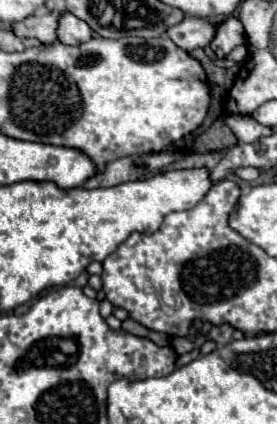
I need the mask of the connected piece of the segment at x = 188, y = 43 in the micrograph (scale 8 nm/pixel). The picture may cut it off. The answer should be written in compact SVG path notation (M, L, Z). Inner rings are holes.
M185 17L179 25L173 25L173 29L167 29L169 39L179 47L191 53L197 47L207 47L213 39L215 25L221 23L225 17L209 17L209 19L195 19Z

